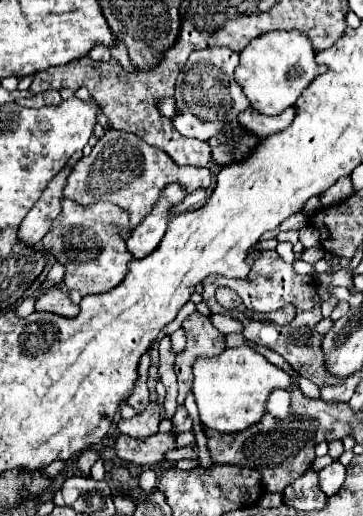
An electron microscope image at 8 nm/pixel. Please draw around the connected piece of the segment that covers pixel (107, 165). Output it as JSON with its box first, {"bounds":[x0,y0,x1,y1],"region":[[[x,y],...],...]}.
{"bounds":[64,129,210,241],"region":[[[110,129],[92,147],[90,155],[82,157],[74,165],[74,171],[70,173],[70,183],[66,185],[64,195],[66,199],[78,205],[92,205],[96,201],[112,201],[124,211],[130,211],[130,229],[120,231],[122,239],[126,241],[132,235],[134,227],[138,227],[138,223],[142,223],[142,219],[152,211],[162,189],[168,183],[180,183],[180,187],[184,187],[186,193],[192,193],[196,189],[206,189],[210,187],[210,169],[190,167],[190,165],[180,167],[162,149],[150,147],[146,141],[142,141],[134,133]]]}

